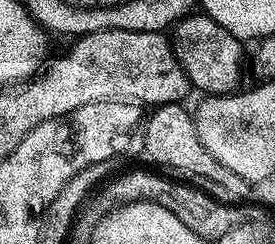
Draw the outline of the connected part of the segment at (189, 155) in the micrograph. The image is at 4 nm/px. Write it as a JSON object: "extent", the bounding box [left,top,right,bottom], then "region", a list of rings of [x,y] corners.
{"extent":[143,103,252,203],"region":[[[179,103],[176,105],[159,105],[153,110],[154,113],[145,118],[144,132],[143,132],[143,150],[145,156],[156,157],[158,159],[158,167],[163,170],[175,169],[178,173],[191,173],[199,182],[204,179],[210,179],[213,183],[219,185],[220,190],[225,191],[228,203],[242,203],[247,199],[246,196],[251,196],[252,185],[251,182],[240,179],[240,175],[236,175],[236,171],[228,171],[228,167],[224,167],[224,163],[216,163],[216,159],[212,159],[212,155],[208,155],[208,147],[204,147],[204,143],[200,143],[200,135],[196,132],[193,124],[188,123],[188,109],[187,106]]]}

